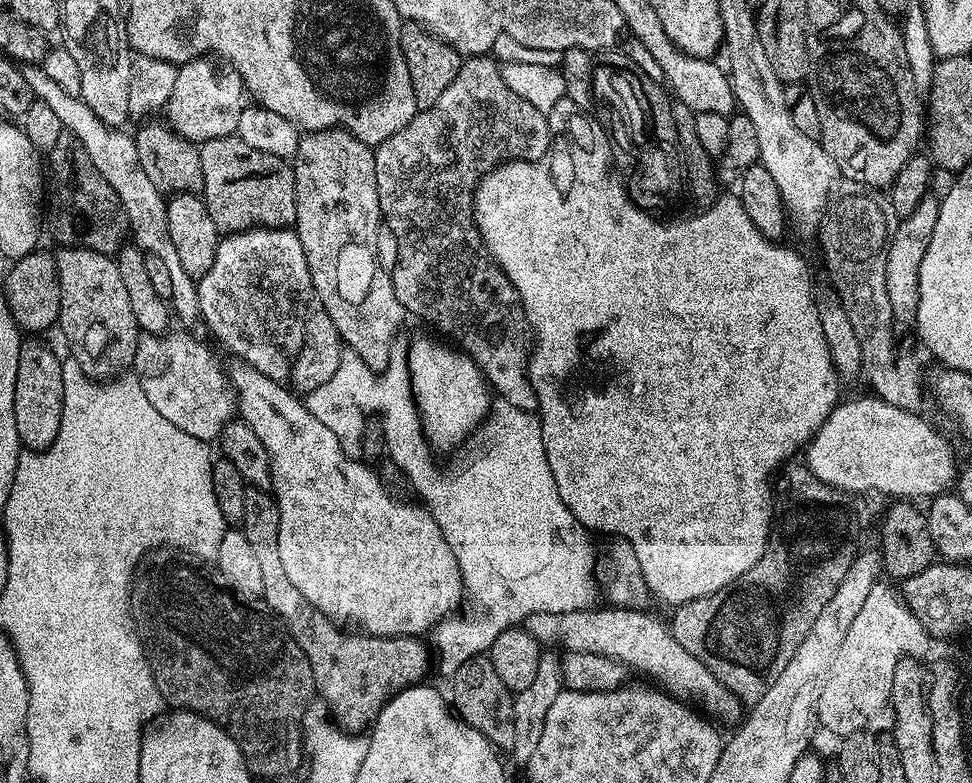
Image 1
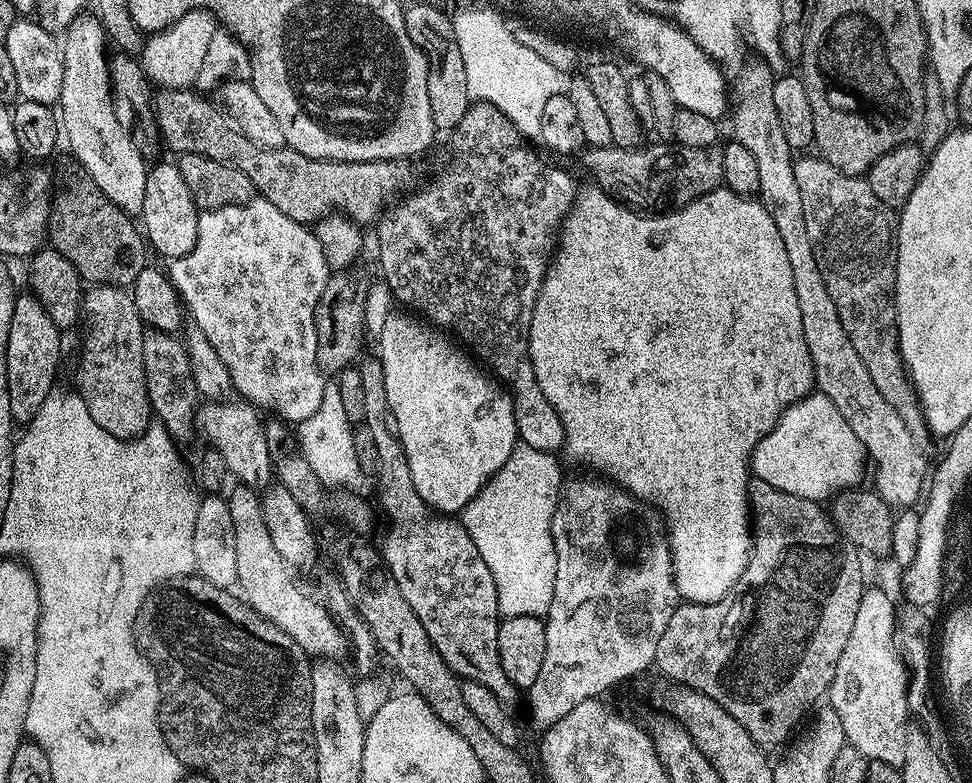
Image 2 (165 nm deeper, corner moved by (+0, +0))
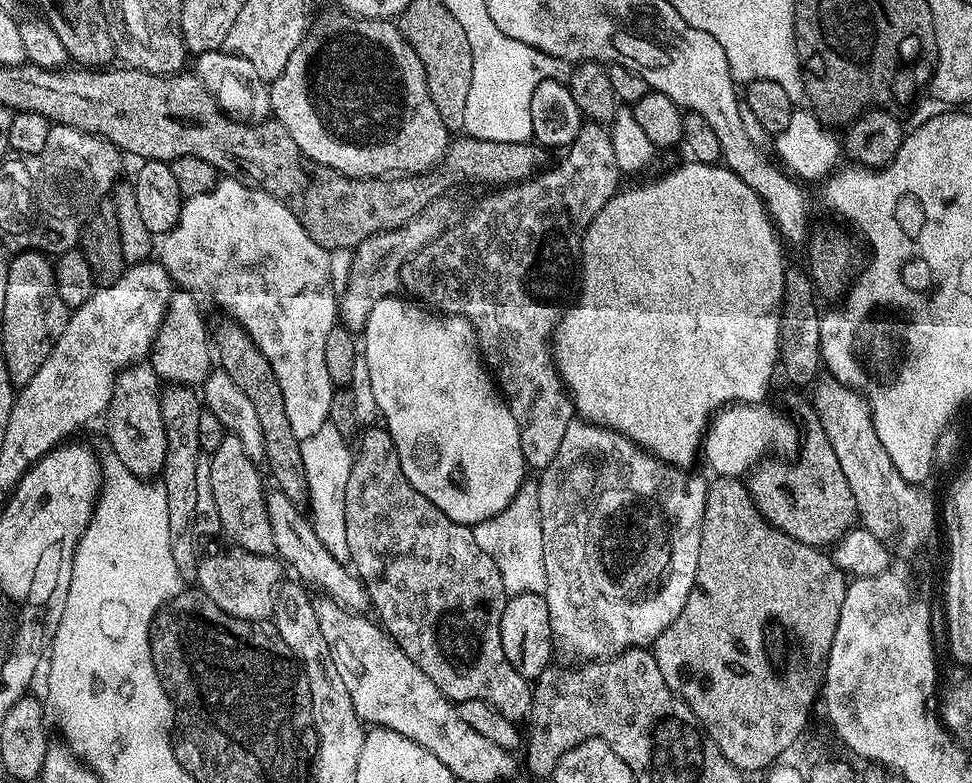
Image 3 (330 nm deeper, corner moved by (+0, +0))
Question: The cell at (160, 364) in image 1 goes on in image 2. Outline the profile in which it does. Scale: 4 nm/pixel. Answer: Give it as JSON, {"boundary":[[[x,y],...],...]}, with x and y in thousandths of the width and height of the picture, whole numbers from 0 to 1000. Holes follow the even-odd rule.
{"boundary":[[[230,508],[225,513],[210,513],[202,524],[201,545],[205,556],[214,561],[213,566],[228,580],[236,604],[248,618],[257,623],[272,626],[281,617],[282,599],[280,586],[274,575],[274,554],[272,542],[267,536],[269,527],[258,515],[250,510]]]}

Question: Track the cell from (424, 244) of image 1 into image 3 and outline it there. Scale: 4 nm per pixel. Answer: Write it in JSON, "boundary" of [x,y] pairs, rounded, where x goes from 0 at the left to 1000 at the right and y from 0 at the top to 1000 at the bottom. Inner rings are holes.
{"boundary":[[[605,156],[605,179],[591,176],[588,184],[583,185],[580,197],[580,206],[577,207],[576,215],[566,216],[567,213],[565,213],[559,222],[551,222],[538,232],[531,232],[526,238],[514,238],[509,243],[503,244],[506,246],[503,250],[496,252],[483,271],[480,267],[464,291],[461,291],[451,304],[447,304],[437,317],[426,323],[417,335],[416,342],[412,347],[415,372],[425,384],[431,386],[433,390],[454,401],[479,406],[488,416],[490,434],[494,439],[495,456],[499,466],[504,471],[513,499],[521,507],[525,529],[529,529],[529,539],[533,539],[535,545],[533,559],[537,564],[540,594],[544,599],[551,598],[550,600],[558,600],[562,595],[566,595],[566,590],[570,590],[570,580],[574,580],[578,559],[582,554],[582,544],[586,544],[586,539],[591,535],[588,507],[584,504],[583,496],[580,494],[575,478],[572,476],[572,461],[568,457],[568,441],[566,438],[568,427],[572,421],[573,409],[580,402],[595,373],[597,315],[601,308],[603,294],[611,284],[611,278],[615,278],[619,263],[623,263],[623,258],[628,258],[630,252],[634,249],[639,239],[638,230],[640,230],[640,222],[636,217],[636,207],[632,207],[632,181],[628,181],[628,167],[622,160]]]}

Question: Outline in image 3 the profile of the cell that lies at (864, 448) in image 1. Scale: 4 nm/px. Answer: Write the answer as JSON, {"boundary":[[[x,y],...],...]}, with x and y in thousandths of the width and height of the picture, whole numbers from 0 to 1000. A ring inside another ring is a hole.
{"boundary":[[[754,513],[733,533],[724,553],[722,587],[734,598],[737,608],[761,610],[795,580],[813,585],[823,576],[825,552],[820,538],[788,517],[786,513]]]}

